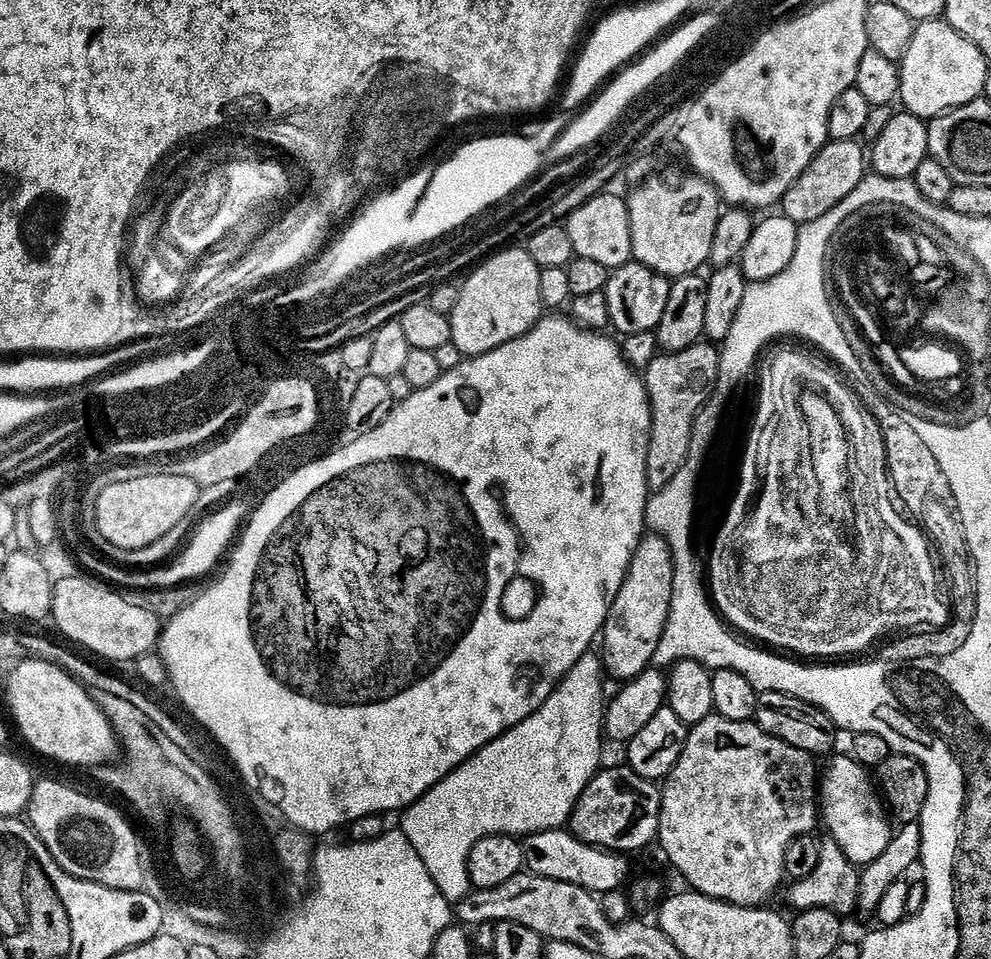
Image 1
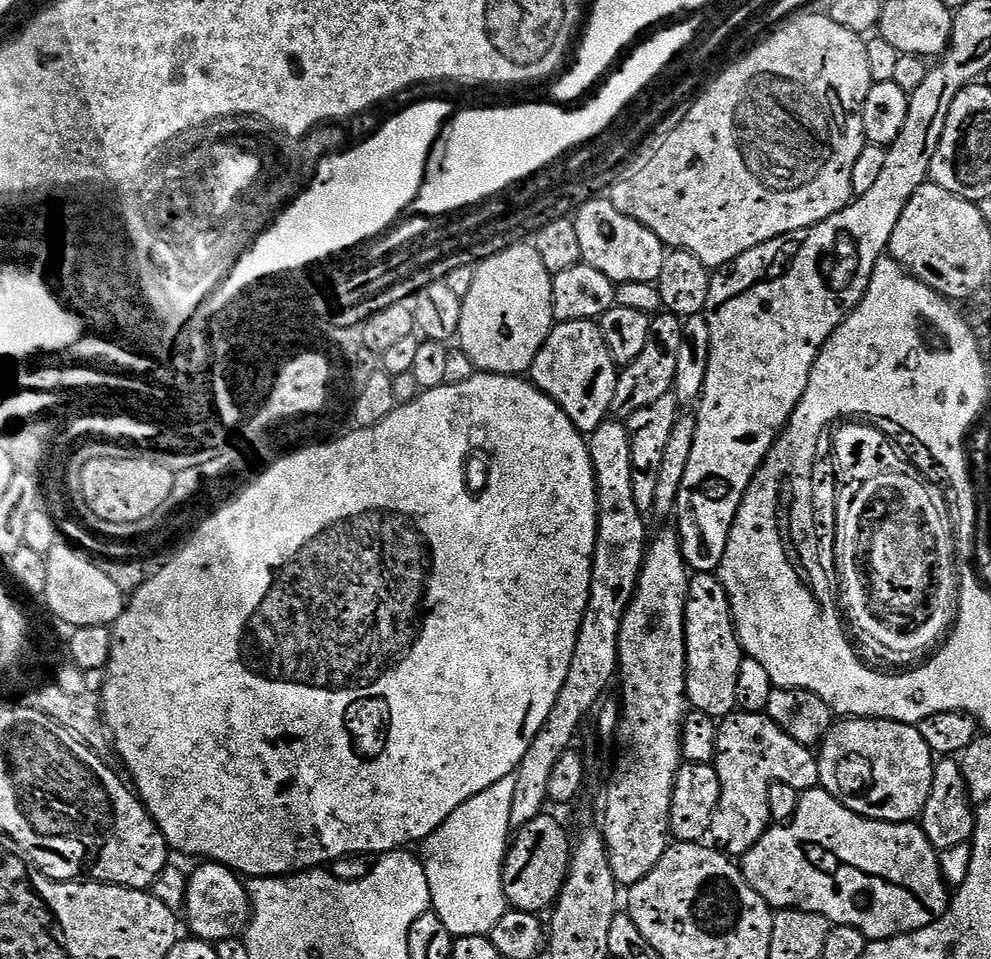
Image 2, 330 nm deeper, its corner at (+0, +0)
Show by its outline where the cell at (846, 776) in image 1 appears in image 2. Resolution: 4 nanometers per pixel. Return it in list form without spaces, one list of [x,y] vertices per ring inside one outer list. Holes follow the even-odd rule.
[[[844,718],[839,722],[833,723],[823,737],[819,755],[822,759],[819,761],[820,766],[820,784],[831,794],[837,796],[843,804],[850,810],[854,810],[859,816],[868,816],[871,820],[885,820],[891,824],[907,824],[915,821],[921,815],[926,806],[926,802],[930,798],[930,790],[934,782],[934,774],[936,773],[936,764],[934,763],[934,754],[930,750],[930,746],[926,742],[926,738],[920,733],[919,727],[913,726],[911,723],[902,720],[881,720],[879,718]]]

